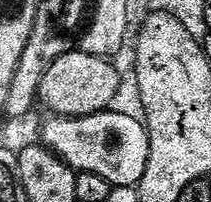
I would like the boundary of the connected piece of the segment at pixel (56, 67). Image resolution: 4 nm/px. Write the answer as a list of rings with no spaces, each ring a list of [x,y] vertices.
[[[71,49],[66,55],[50,63],[43,77],[39,99],[53,110],[50,112],[54,116],[74,119],[110,110],[111,101],[119,90],[119,83],[119,73],[108,58]]]

